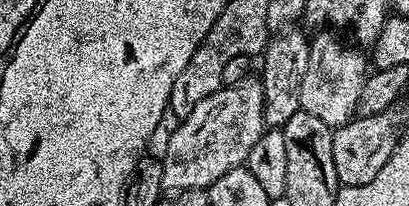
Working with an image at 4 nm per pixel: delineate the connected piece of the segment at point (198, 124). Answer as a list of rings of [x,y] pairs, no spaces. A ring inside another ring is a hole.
[[[249,75],[241,82],[214,91],[214,95],[202,99],[202,103],[177,124],[168,154],[162,158],[165,190],[207,189],[222,179],[226,171],[241,168],[248,160],[250,147],[258,143],[265,128],[263,83],[260,79]]]

